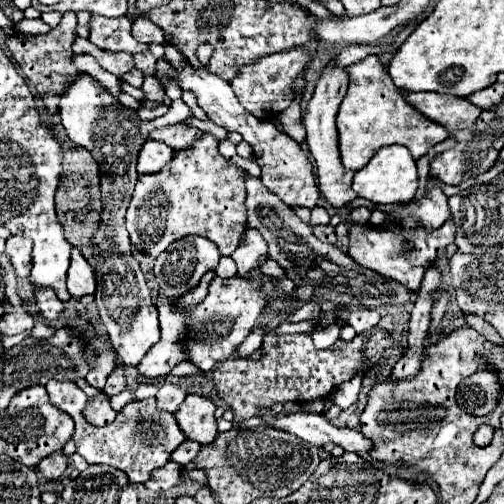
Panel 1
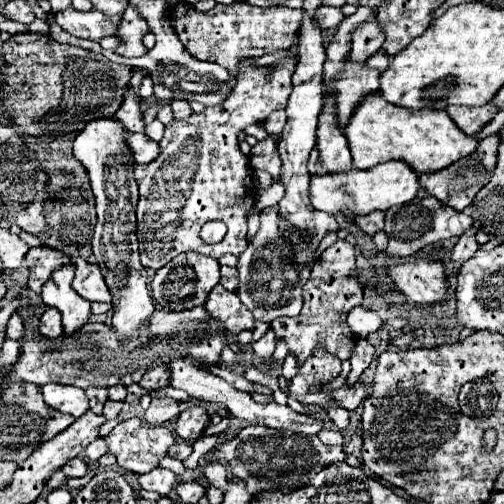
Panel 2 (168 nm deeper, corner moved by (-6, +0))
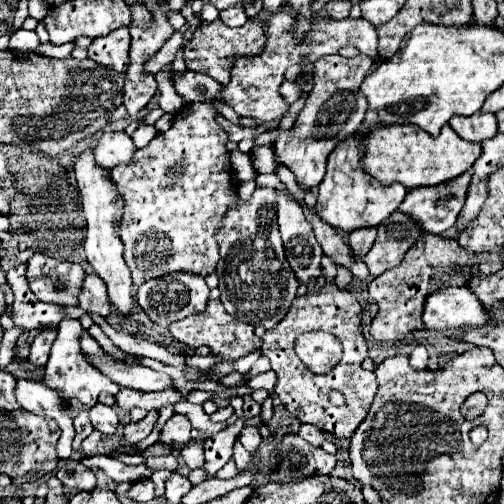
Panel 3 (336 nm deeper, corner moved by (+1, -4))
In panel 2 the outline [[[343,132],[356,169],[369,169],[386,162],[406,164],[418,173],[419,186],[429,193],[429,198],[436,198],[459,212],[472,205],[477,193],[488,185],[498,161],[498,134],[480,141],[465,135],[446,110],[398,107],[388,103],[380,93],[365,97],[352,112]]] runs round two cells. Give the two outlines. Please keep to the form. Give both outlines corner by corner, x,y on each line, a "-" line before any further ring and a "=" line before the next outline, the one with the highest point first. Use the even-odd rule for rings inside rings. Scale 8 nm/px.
380,93
365,97
352,112
343,132
356,169
369,169
392,162
406,164
418,174
436,173
450,167
452,163
474,153
480,142
465,135
449,118
446,110
398,107
388,103
=
489,135
479,142
474,153
459,159
456,163
452,163
450,167
436,171
436,173
418,174
419,186
429,193
429,198
436,198
444,205
452,207
453,210
464,212
469,205
472,205
482,187
486,187
491,181
498,161
498,147
499,135

